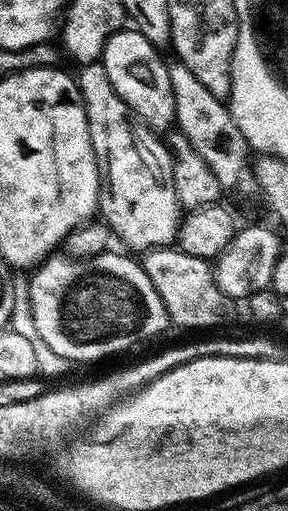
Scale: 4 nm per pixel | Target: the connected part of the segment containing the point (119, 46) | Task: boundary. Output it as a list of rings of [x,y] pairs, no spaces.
[[[124,28],[110,36],[99,59],[107,68],[107,80],[111,80],[111,88],[119,92],[120,98],[132,108],[133,113],[154,132],[168,131],[175,122],[175,96],[171,90],[171,76],[166,59],[161,59],[161,54],[162,51],[150,44],[147,36],[143,36],[136,28]]]

